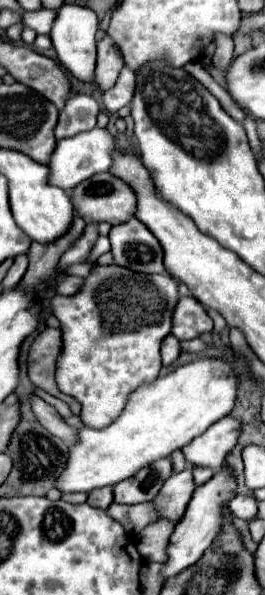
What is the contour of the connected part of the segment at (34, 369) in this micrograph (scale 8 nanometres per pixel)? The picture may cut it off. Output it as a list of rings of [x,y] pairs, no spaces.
[[[45,328],[33,342],[31,354],[29,354],[29,378],[37,388],[43,388],[45,392],[61,398],[67,402],[73,410],[73,414],[79,416],[81,404],[73,398],[63,394],[57,384],[55,384],[55,368],[57,368],[57,358],[63,348],[63,338],[61,330],[55,328]]]

